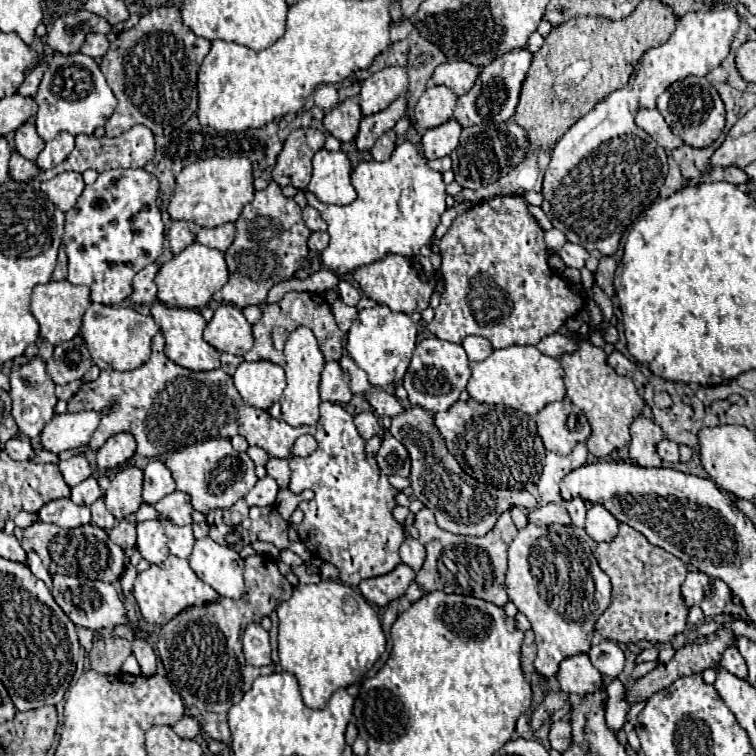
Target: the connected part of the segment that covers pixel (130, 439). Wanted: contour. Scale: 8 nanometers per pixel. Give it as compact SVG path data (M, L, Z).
M120 432L120 434L108 438L102 448L98 448L96 462L102 470L116 468L116 466L124 464L126 460L130 460L134 456L134 452L136 452L134 436L130 432Z

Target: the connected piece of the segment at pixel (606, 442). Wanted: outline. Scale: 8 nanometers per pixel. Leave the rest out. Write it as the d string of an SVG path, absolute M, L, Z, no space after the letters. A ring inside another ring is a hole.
M588 340L580 342L578 352L574 352L570 356L568 354L560 356L560 362L562 362L562 368L564 368L564 384L566 384L568 398L580 410L584 410L584 414L590 422L590 428L592 428L592 434L586 440L588 452L594 454L596 458L606 458L614 450L626 446L630 442L628 426L644 408L644 400L636 392L634 382L628 380L626 376L618 376L606 364L604 350L592 346Z

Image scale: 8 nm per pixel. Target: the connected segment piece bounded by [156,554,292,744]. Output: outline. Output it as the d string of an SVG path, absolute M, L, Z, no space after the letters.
M252 554L244 560L244 580L246 580L246 596L240 602L234 602L228 598L218 598L216 602L186 608L176 618L172 618L168 624L164 624L160 628L158 644L156 644L158 652L160 652L160 660L166 670L166 676L170 678L172 686L180 692L190 716L194 716L200 722L202 732L206 732L210 738L224 742L224 744L230 742L230 730L228 730L228 722L226 722L228 710L236 702L242 700L242 696L250 690L252 682L258 676L266 676L266 674L274 672L274 668L254 668L246 662L240 636L248 624L254 624L254 622L260 624L264 616L270 616L274 612L276 602L286 600L292 594L292 584L286 580L286 576L280 574L276 562L262 554Z

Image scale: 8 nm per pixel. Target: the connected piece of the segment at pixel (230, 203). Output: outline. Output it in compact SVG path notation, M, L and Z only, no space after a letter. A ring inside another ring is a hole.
M206 158L192 162L182 168L176 176L172 196L168 198L166 210L172 220L190 220L204 228L216 228L226 222L236 222L242 208L254 198L252 162L248 158Z

